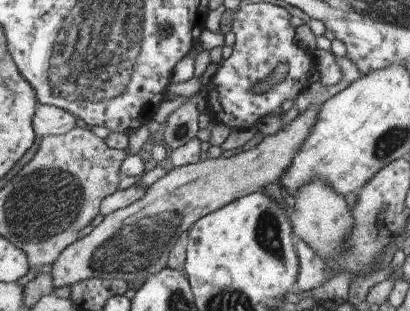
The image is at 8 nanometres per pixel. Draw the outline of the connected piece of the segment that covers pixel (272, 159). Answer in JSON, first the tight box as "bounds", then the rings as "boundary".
{"bounds":[49,104,319,287],"boundary":[[[319,104],[307,107],[303,113],[297,114],[297,117],[291,123],[283,125],[274,134],[265,136],[262,141],[259,141],[251,149],[230,157],[206,158],[197,161],[197,163],[174,167],[168,171],[161,179],[148,185],[149,189],[145,191],[145,195],[139,201],[135,201],[135,203],[117,209],[105,216],[96,227],[93,227],[92,231],[89,231],[87,235],[81,238],[77,237],[73,243],[67,245],[55,257],[51,263],[51,271],[49,273],[49,277],[53,281],[53,287],[70,287],[70,285],[78,281],[89,278],[107,280],[120,278],[126,282],[137,279],[143,282],[149,273],[155,273],[161,267],[166,267],[169,251],[177,241],[179,234],[188,231],[197,219],[223,207],[223,204],[229,203],[239,196],[257,192],[264,185],[274,184],[275,179],[279,177],[279,173],[289,167],[289,163],[295,157],[301,141],[305,141],[305,135],[309,135],[309,131],[311,131],[311,127],[315,123],[315,115],[317,115],[319,107]]]}

